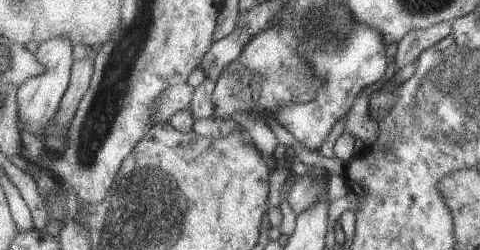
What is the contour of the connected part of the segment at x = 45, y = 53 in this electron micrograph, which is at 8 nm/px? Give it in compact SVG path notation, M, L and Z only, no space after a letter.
M54 37L54 39L49 39L40 44L35 54L38 61L46 67L46 71L42 75L30 77L18 90L18 113L21 131L27 131L44 140L47 137L44 135L46 125L56 117L62 98L66 91L68 91L76 59L74 59L74 45L72 45L70 37Z

